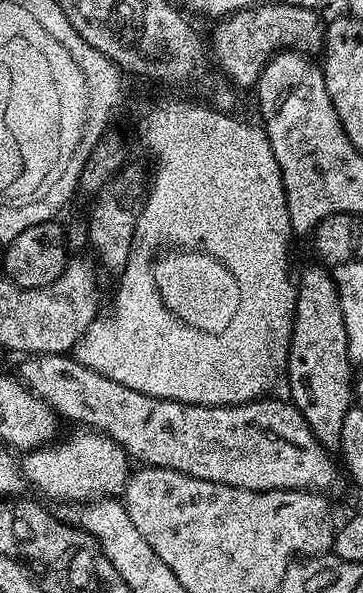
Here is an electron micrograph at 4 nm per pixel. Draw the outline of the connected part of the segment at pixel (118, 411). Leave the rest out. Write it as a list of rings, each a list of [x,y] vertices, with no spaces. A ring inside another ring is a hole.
[[[67,353],[62,355],[36,355],[34,357],[24,358],[22,361],[24,363],[20,365],[19,371],[17,370],[17,375],[23,386],[28,387],[38,399],[44,399],[55,410],[55,414],[59,416],[60,420],[67,421],[67,419],[72,419],[75,425],[82,425],[84,428],[98,431],[101,435],[107,435],[120,449],[126,451],[134,462],[136,459],[136,464],[173,469],[177,473],[185,473],[189,477],[197,477],[201,481],[213,481],[221,485],[229,485],[237,489],[249,489],[250,491],[284,491],[285,489],[293,489],[294,491],[327,493],[330,492],[330,487],[339,479],[340,468],[337,466],[337,463],[337,468],[335,468],[335,463],[331,460],[332,452],[324,447],[321,441],[317,441],[313,429],[309,429],[309,425],[305,421],[303,414],[295,407],[294,403],[288,401],[286,398],[283,398],[284,400],[271,399],[272,397],[252,399],[250,403],[235,403],[232,407],[193,405],[192,403],[169,401],[168,399],[149,397],[145,393],[137,393],[137,389],[129,389],[129,385],[118,383],[101,373],[97,373],[93,369],[89,369],[84,363],[79,362],[78,359]]]

